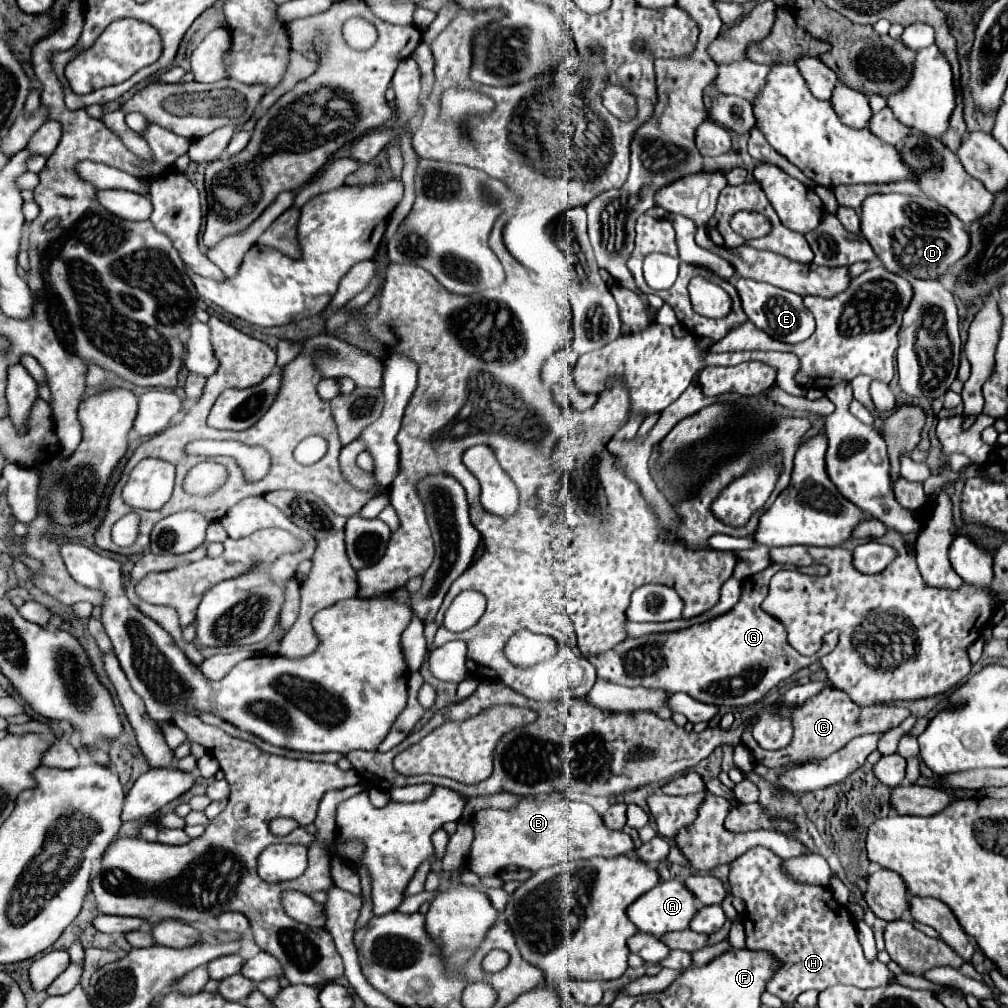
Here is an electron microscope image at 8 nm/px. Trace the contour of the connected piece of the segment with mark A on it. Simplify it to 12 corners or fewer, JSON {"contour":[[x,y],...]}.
{"contour":[[659,882],[627,910],[659,938],[689,928],[697,898],[683,882]]}

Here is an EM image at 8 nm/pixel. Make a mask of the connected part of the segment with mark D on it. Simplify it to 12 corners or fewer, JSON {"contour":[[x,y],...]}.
{"contour":[[873,194],[861,234],[899,276],[937,280],[969,226],[927,196]]}

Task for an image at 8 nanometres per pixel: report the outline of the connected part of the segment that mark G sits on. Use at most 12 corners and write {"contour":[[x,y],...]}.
{"contour":[[779,564],[739,604],[679,632],[629,638],[591,662],[621,686],[759,702],[809,658],[761,610]]}

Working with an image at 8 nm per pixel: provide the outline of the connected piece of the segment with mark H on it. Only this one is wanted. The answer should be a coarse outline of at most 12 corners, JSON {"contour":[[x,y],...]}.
{"contour":[[755,846],[729,886],[747,948],[779,962],[793,1004],[893,978],[863,956],[851,910]]}

